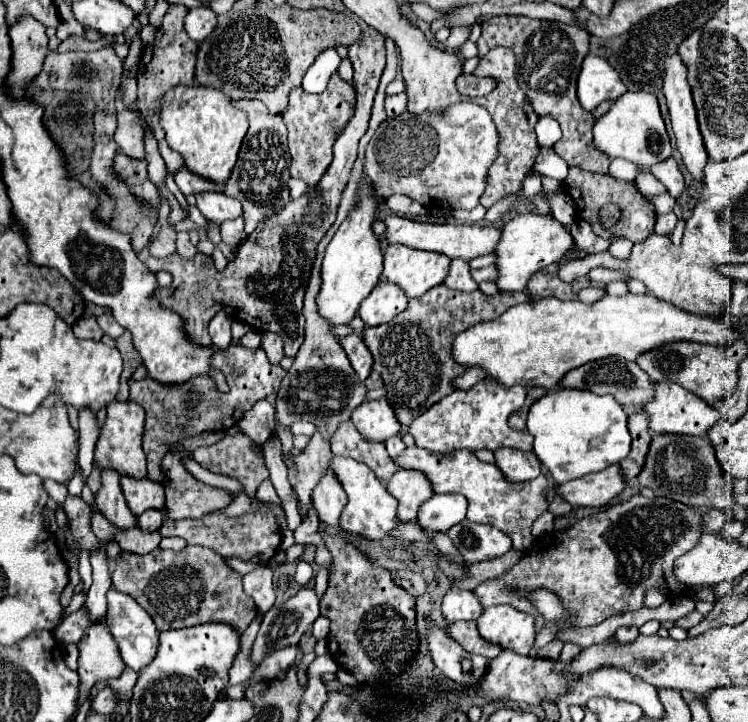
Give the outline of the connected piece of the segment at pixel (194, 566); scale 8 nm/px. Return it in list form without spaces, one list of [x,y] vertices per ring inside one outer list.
[[[187,545],[183,551],[177,551],[177,553],[175,551],[161,553],[157,549],[147,555],[133,555],[133,553],[123,551],[121,557],[115,561],[111,579],[113,579],[113,587],[117,591],[131,595],[153,617],[159,631],[195,627],[195,625],[203,625],[203,623],[227,623],[235,631],[243,633],[257,615],[257,607],[255,607],[253,599],[249,599],[241,587],[241,575],[235,573],[233,569],[229,569],[225,565],[223,557],[217,555],[215,551],[195,547],[195,545]]]

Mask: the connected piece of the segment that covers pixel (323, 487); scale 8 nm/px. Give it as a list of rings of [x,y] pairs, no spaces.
[[[331,471],[325,473],[325,477],[319,481],[319,485],[313,491],[313,507],[319,515],[319,521],[339,529],[339,517],[347,503],[347,495],[335,475]]]

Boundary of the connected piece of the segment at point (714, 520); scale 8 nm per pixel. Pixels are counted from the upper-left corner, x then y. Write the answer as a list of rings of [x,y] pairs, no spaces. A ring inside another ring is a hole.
[[[715,509],[707,511],[707,515],[703,517],[703,533],[717,535],[717,533],[723,529],[725,521],[727,521],[727,515],[723,515],[723,513],[715,511]]]

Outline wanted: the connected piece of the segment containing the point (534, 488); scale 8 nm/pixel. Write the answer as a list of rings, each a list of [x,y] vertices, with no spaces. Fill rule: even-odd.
[[[407,447],[399,459],[395,459],[395,465],[403,469],[415,469],[427,475],[433,493],[461,493],[469,507],[467,507],[467,519],[475,523],[489,523],[507,533],[513,539],[513,549],[527,551],[533,545],[531,525],[533,521],[547,511],[547,479],[539,475],[533,481],[525,483],[511,483],[503,477],[503,473],[495,465],[487,465],[479,461],[473,453],[461,449],[447,455],[431,453],[421,447]]]

